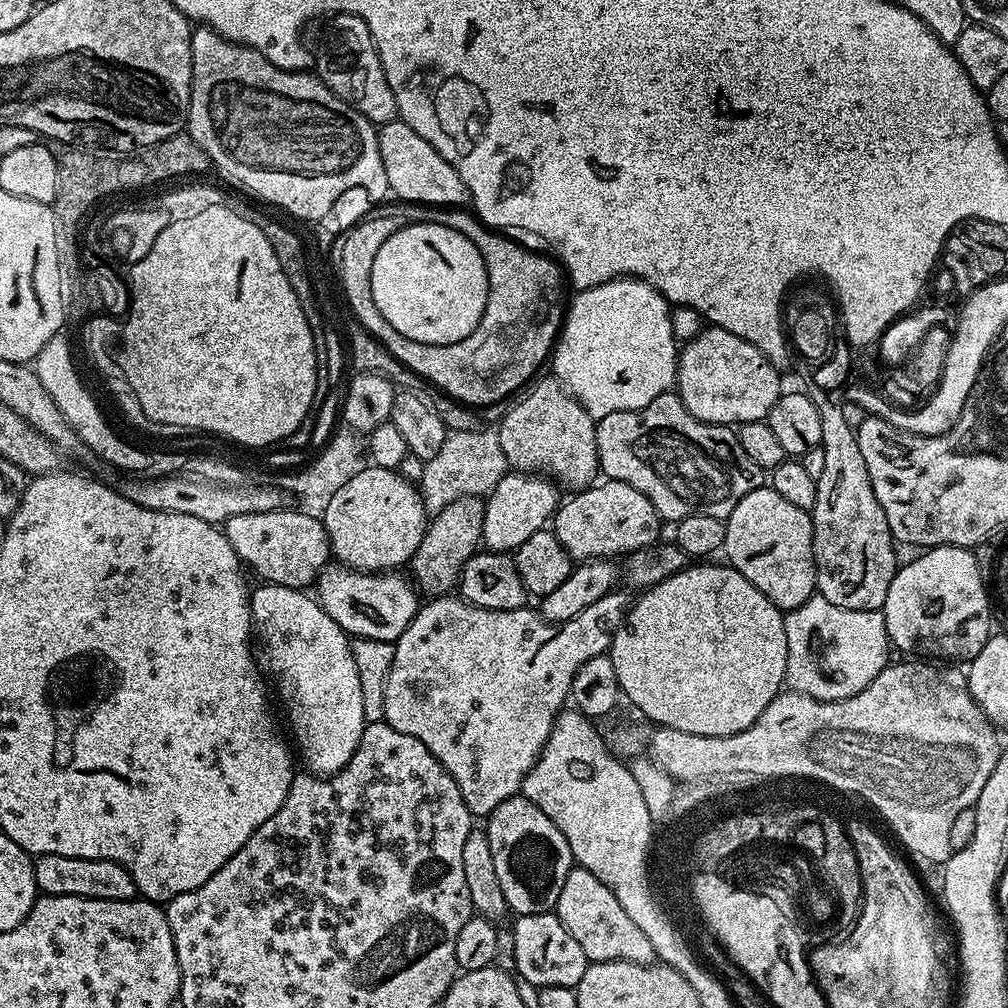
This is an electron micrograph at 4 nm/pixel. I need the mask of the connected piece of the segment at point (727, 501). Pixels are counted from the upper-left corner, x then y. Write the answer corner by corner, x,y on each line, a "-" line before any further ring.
675,391
662,393
654,398
654,402
638,410
606,414
606,418
596,421
596,441
600,472
609,480
626,482
634,486
634,490
642,490
664,522
690,518
690,514
710,514
710,518
727,521
734,506
738,506
746,494
761,487
766,480
765,469
758,467
747,456
746,450
742,450
735,431
729,425
707,424
694,418

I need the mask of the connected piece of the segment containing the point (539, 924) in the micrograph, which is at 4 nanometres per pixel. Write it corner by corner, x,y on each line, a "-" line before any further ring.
555,911
516,916
514,922
516,925
512,928
512,960
516,963
515,975
525,985
533,984
533,989
536,990
554,986
575,989
582,974
586,974
590,961
586,954
582,954
582,946
578,946
578,941
568,933
566,926
562,926

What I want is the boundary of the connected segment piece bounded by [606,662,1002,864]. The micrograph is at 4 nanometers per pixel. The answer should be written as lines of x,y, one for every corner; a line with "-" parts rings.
936,662
916,663
920,664
889,663
864,690
854,694
853,697
842,698
840,701
820,701
813,697
808,697
804,693
791,690
781,691
779,696
772,699
770,706
766,706
766,710
762,710
762,714
757,720
749,728
742,730
738,734
703,736
702,734
686,734
682,730
674,730
673,728
652,726
649,727
650,730
645,736
636,728
616,728
612,733
607,733
606,740
612,749
612,755
619,758
632,758
643,753
640,751
643,750
645,744
648,747
647,759
655,762
667,776
672,777
673,781
676,782
725,778
728,774
736,774
740,778
753,778
760,774
769,776
771,773
786,772
809,773
812,779
816,776
821,776
824,780
832,781
832,785
836,788
835,791
851,792
853,797
867,800
875,811
887,814
888,819
892,820
891,831
913,852
913,857
930,858
933,862
945,864
952,857
954,851
950,846
950,830
954,826
954,818
958,818
958,814
962,814
962,810
975,808
978,798
982,794
982,786
986,786
990,774
994,774
994,766
1001,763
1001,733
995,724
989,722
986,714
977,706
976,700
968,692
968,677
961,669
960,672
956,669
959,667
941,666

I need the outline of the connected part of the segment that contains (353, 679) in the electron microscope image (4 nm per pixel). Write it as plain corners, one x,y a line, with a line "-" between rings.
267,582
259,586
261,588
253,587
250,595
254,640
262,657
263,671
272,675
272,680
288,707
288,720
296,735
295,747
298,749
299,759
301,756
308,767
305,769
313,776
333,776
335,772
343,770
346,762
350,762
354,750
358,750
358,742
366,723
362,714
362,682
358,678
358,666
354,663
352,640
342,630
342,626
338,626
338,622
334,622
334,618
326,614
315,595
298,588

